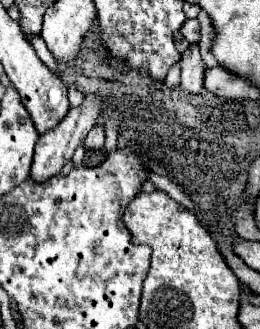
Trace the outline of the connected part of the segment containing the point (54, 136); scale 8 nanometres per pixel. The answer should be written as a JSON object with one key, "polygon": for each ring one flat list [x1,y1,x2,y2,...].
{"polygon":[[86,96,84,104,80,108,70,108,68,116,56,128,52,128,46,134,42,134,38,138,38,144,36,144,36,150,34,150,34,162,32,162,32,168,30,168,30,180,38,182,38,184,44,184,52,176,60,174,62,166,68,160,72,160,72,154,76,152,76,148,82,146,86,134,96,124,98,116,100,116,100,98,98,96]]}

